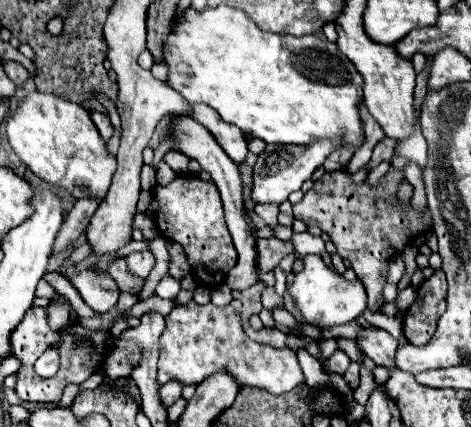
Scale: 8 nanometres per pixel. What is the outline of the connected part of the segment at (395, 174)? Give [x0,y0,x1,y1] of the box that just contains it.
[294,168,432,312]

